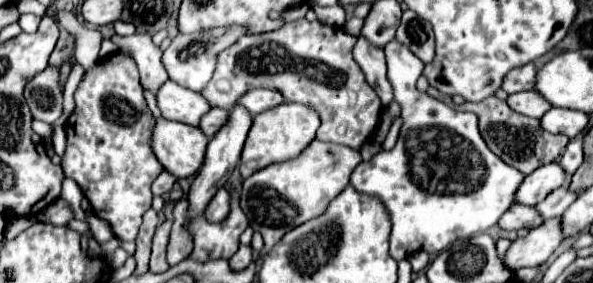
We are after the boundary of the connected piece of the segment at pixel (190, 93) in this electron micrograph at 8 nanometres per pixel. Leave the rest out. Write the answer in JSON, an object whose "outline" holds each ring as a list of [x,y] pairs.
{"outline":[[[167,80],[157,92],[157,104],[163,112],[163,118],[199,126],[201,118],[211,110],[211,104],[201,92],[183,88],[173,80]]]}

